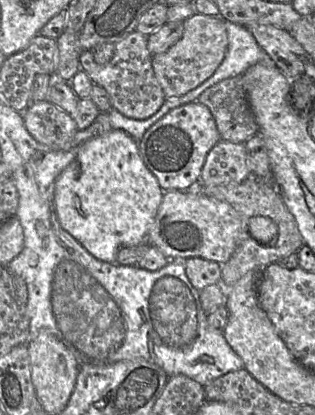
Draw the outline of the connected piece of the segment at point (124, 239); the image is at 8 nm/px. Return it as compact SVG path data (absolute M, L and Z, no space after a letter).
M112 129L104 136L94 136L80 147L76 158L62 171L55 183L54 201L61 227L96 259L115 263L121 248L147 242L164 195L157 178L145 165L138 141L123 130Z

